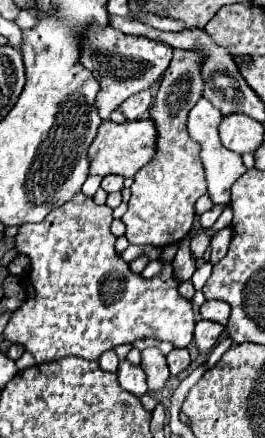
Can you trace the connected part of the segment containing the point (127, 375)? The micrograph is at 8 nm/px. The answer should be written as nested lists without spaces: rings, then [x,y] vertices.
[[[121,360],[119,368],[117,368],[117,378],[123,390],[135,394],[135,396],[143,396],[147,394],[147,380],[145,380],[145,372],[139,366],[133,366],[129,360]]]

